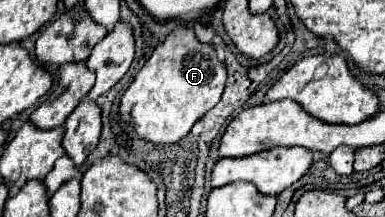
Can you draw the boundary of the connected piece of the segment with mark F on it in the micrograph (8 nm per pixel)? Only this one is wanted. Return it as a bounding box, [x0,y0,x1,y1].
[119,26,225,144]

